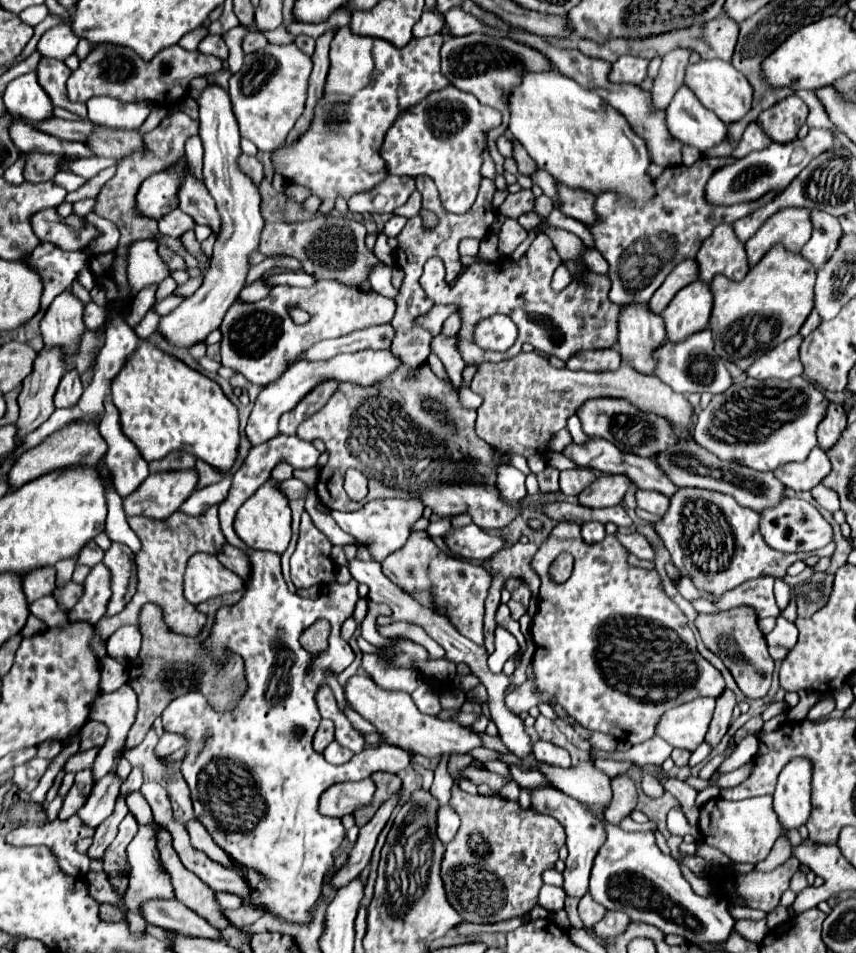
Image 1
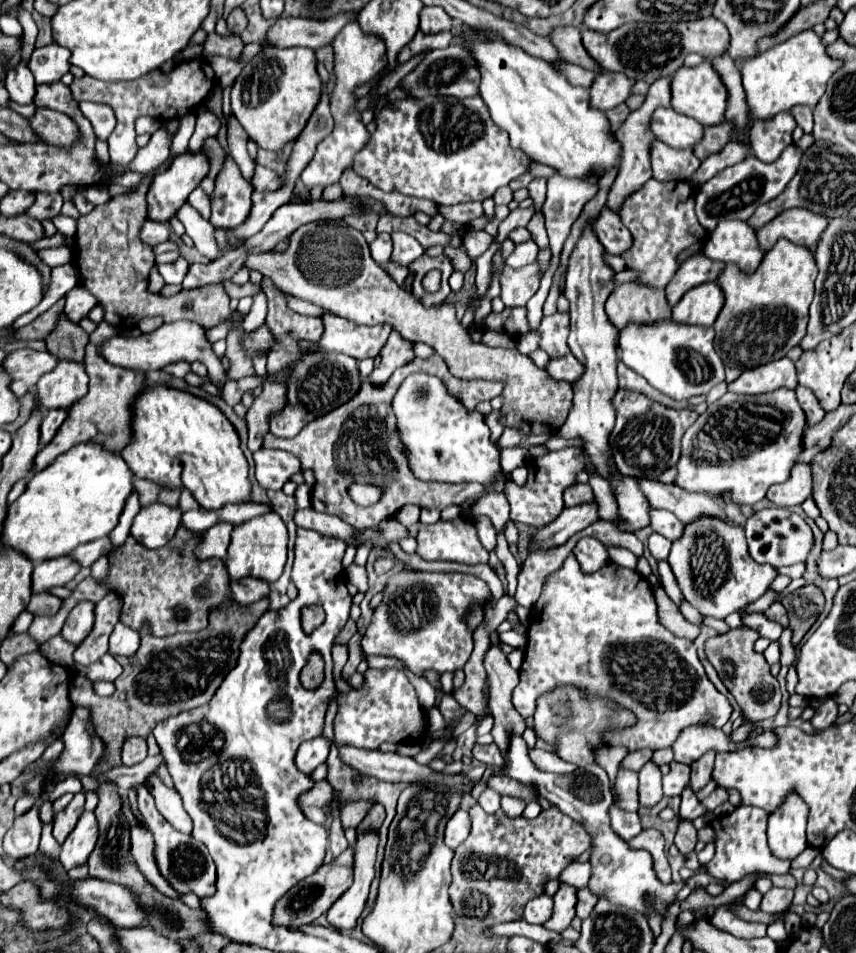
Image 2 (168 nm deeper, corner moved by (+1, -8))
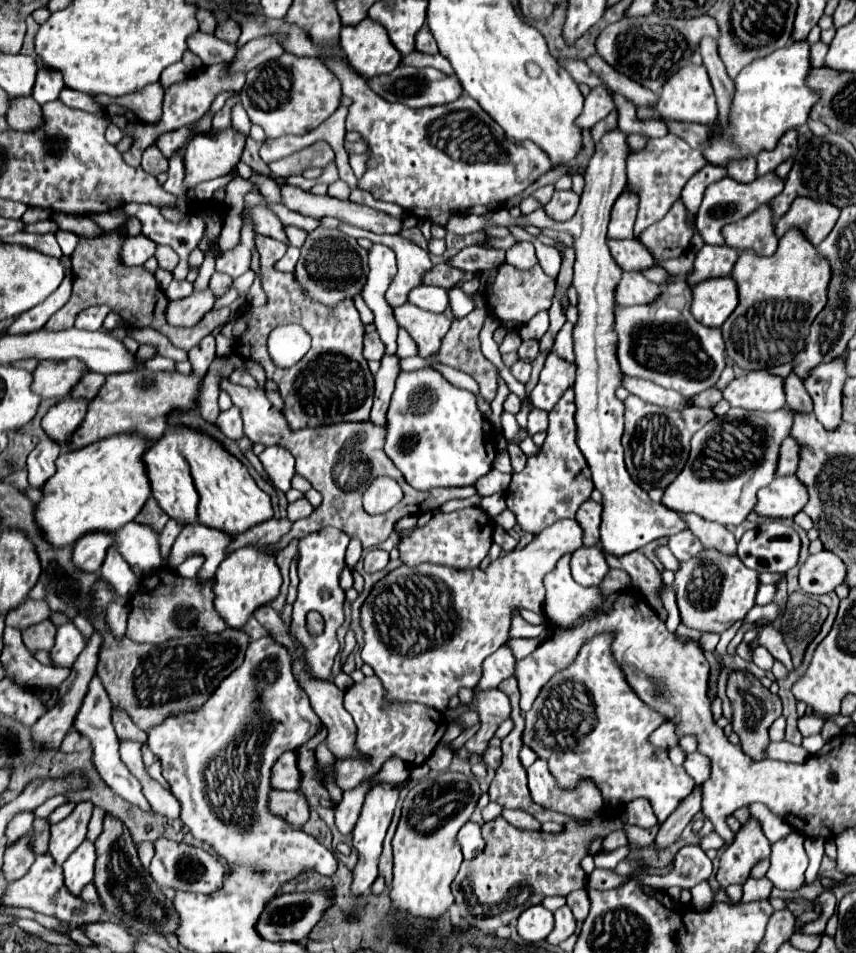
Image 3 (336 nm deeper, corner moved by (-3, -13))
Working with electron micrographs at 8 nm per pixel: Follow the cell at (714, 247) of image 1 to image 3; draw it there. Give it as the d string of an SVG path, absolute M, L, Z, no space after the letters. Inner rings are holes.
M762 206L760 210L736 224L726 224L722 234L726 246L732 246L736 250L754 250L758 256L772 256L778 246L768 206Z

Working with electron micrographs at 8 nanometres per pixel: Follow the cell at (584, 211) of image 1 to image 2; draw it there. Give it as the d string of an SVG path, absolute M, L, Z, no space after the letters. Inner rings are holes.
M608 207L602 209L600 217L596 219L596 235L600 237L600 243L610 255L622 255L632 247L632 235L630 231L622 225L620 217L616 213L608 213Z

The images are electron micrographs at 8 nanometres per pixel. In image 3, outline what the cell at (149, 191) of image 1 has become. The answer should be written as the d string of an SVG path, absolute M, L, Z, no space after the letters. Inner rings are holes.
M232 128L194 136L184 154L184 188L192 190L206 180L230 174L242 150L244 136Z

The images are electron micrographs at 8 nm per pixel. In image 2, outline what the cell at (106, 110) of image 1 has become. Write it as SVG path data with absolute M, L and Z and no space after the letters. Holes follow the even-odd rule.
M82 101L80 111L94 125L94 131L96 131L98 139L108 139L110 137L112 129L116 127L116 117L114 117L114 113L112 113L112 109L108 105Z

